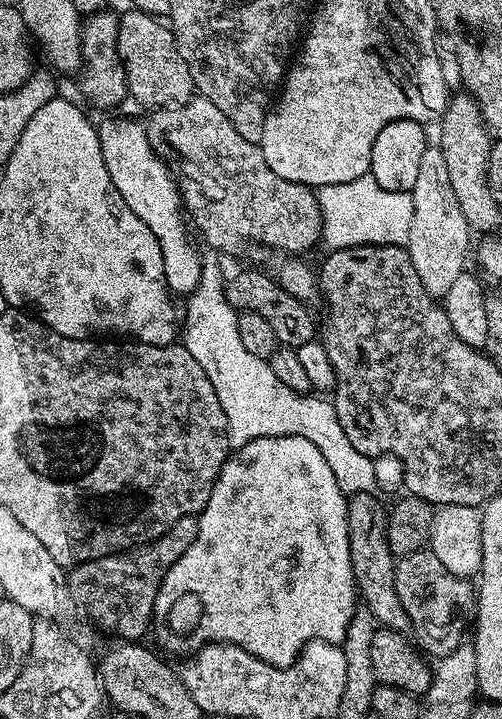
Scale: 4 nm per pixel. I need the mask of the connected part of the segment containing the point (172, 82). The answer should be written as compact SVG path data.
M128 10L125 16L119 17L120 25L118 26L118 54L120 55L120 63L124 65L124 73L126 74L126 82L128 83L128 96L136 99L138 103L145 104L148 110L163 110L181 104L187 104L194 96L194 85L192 75L188 69L188 64L178 54L178 46L176 40L172 37L171 27L164 28L157 17Z

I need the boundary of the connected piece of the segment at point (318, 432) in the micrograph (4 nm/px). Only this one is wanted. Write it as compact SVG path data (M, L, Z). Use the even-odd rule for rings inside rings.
M205 259L200 265L200 281L194 291L187 297L188 309L182 312L182 343L190 354L198 361L198 366L206 370L206 378L210 378L210 386L214 386L214 394L218 394L218 402L222 402L224 413L228 419L228 435L233 445L239 446L254 438L267 436L301 436L318 446L330 462L334 470L334 478L345 494L353 492L372 492L375 489L376 476L372 473L373 457L362 454L350 446L350 438L342 430L338 422L335 403L331 399L321 398L316 394L305 394L290 390L283 382L278 382L274 370L270 370L268 361L250 354L246 346L242 346L242 338L238 338L238 312L228 303L226 276L214 261Z

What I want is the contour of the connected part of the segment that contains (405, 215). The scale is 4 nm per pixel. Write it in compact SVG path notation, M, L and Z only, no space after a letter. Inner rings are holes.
M369 174L345 184L321 184L316 197L324 219L320 234L325 249L363 244L407 245L410 224L414 218L414 202L409 193L382 190L382 186L378 186L376 179Z

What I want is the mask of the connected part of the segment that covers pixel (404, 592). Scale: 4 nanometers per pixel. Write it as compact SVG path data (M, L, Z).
M430 550L411 552L397 559L394 590L398 594L398 602L402 602L402 610L406 610L415 643L429 657L445 656L450 654L450 650L458 650L458 646L465 643L464 631L467 628L469 631L477 597L473 585L471 588L468 584L471 583L465 577L450 574L450 570L446 570L446 566L442 566L442 562L438 562Z

